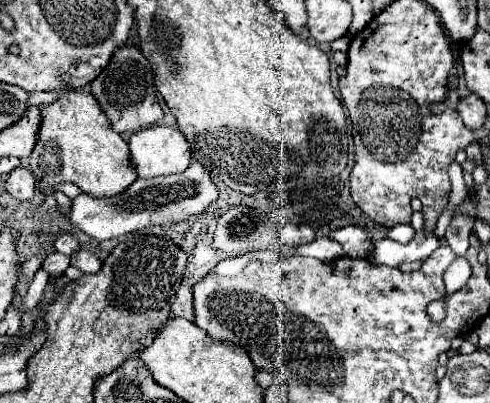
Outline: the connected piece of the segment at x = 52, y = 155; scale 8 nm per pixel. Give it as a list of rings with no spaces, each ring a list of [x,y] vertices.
[[[64,89],[60,91],[60,99],[54,101],[52,105],[42,107],[44,119],[42,127],[38,133],[38,143],[28,159],[28,169],[40,179],[46,181],[48,185],[58,185],[58,183],[74,183],[82,189],[82,193],[92,195],[92,197],[112,197],[122,191],[126,191],[134,181],[136,181],[136,169],[132,167],[132,157],[128,151],[126,141],[116,135],[110,129],[110,123],[100,109],[98,101],[90,95],[86,89]]]

